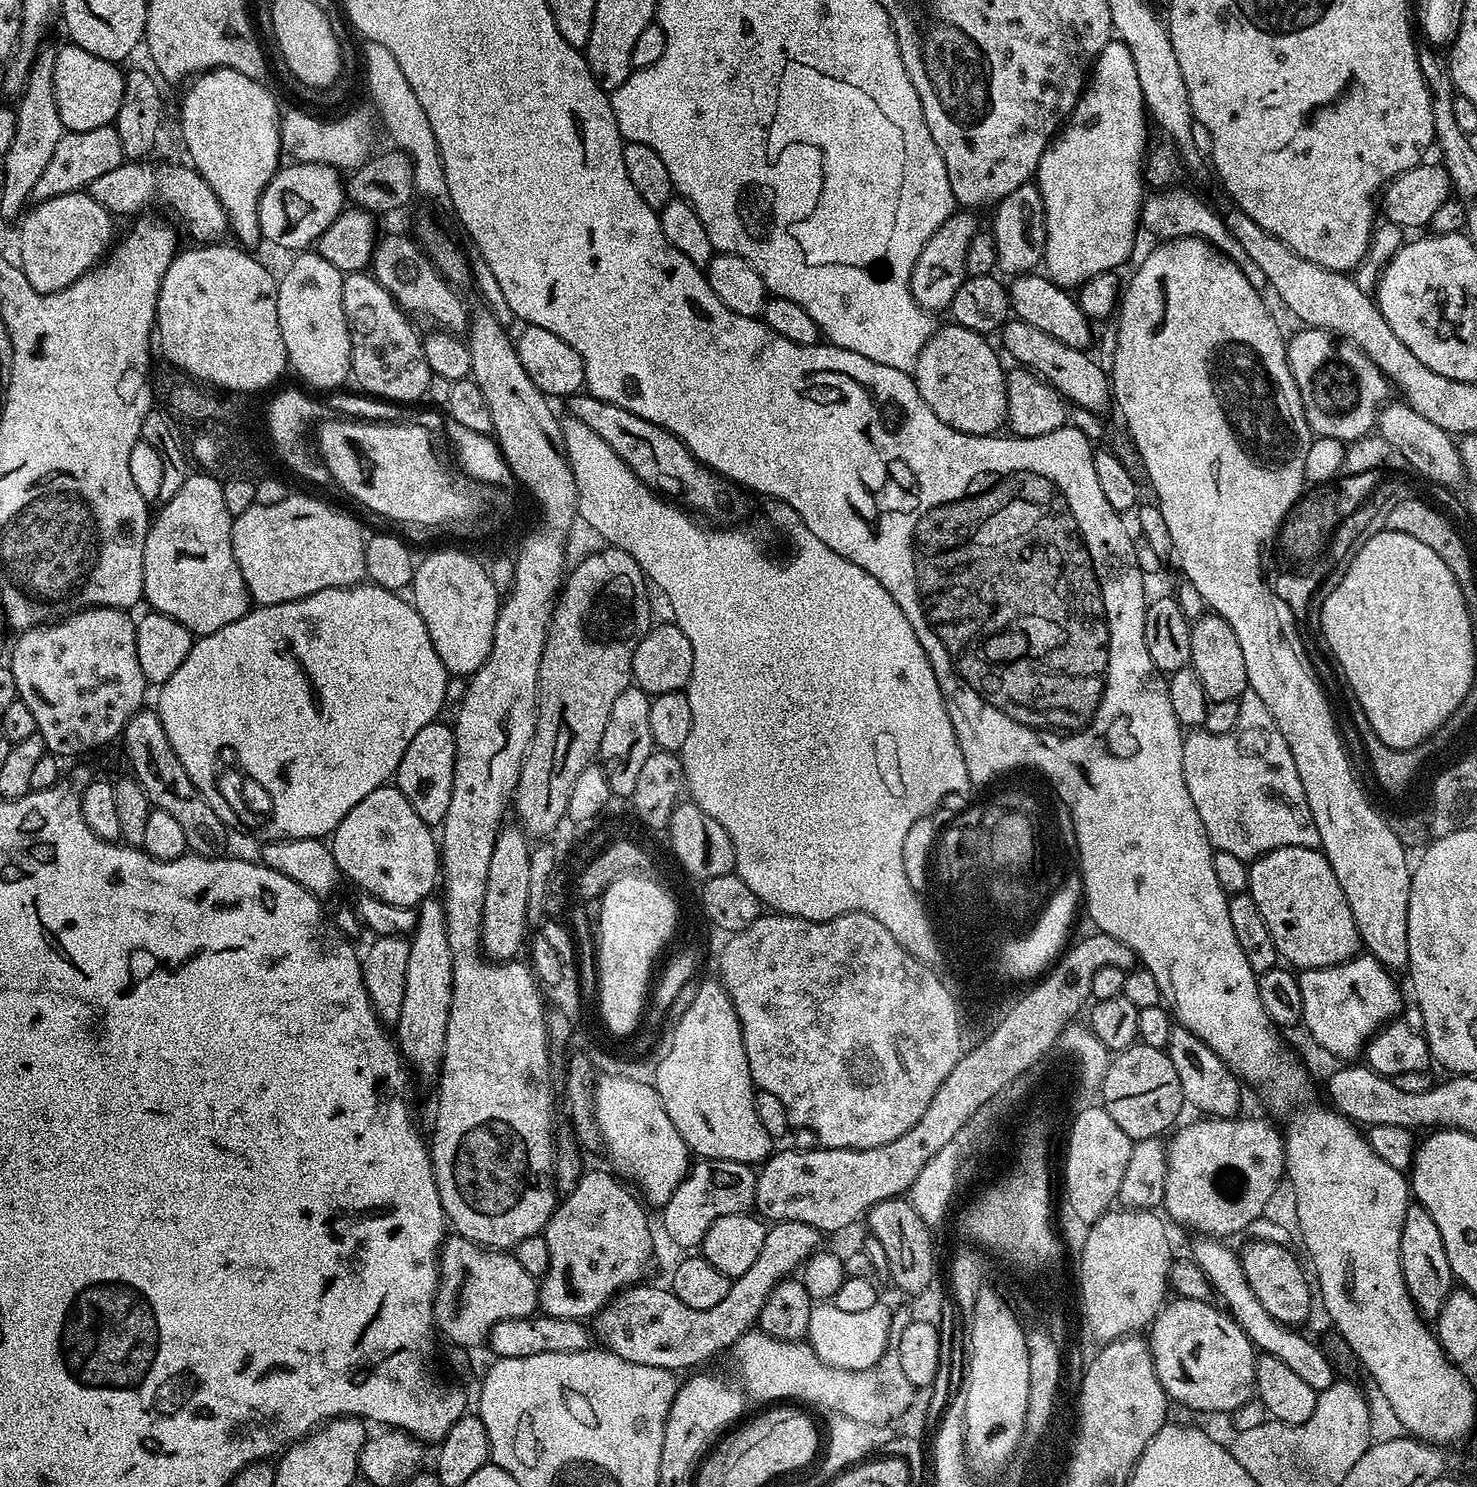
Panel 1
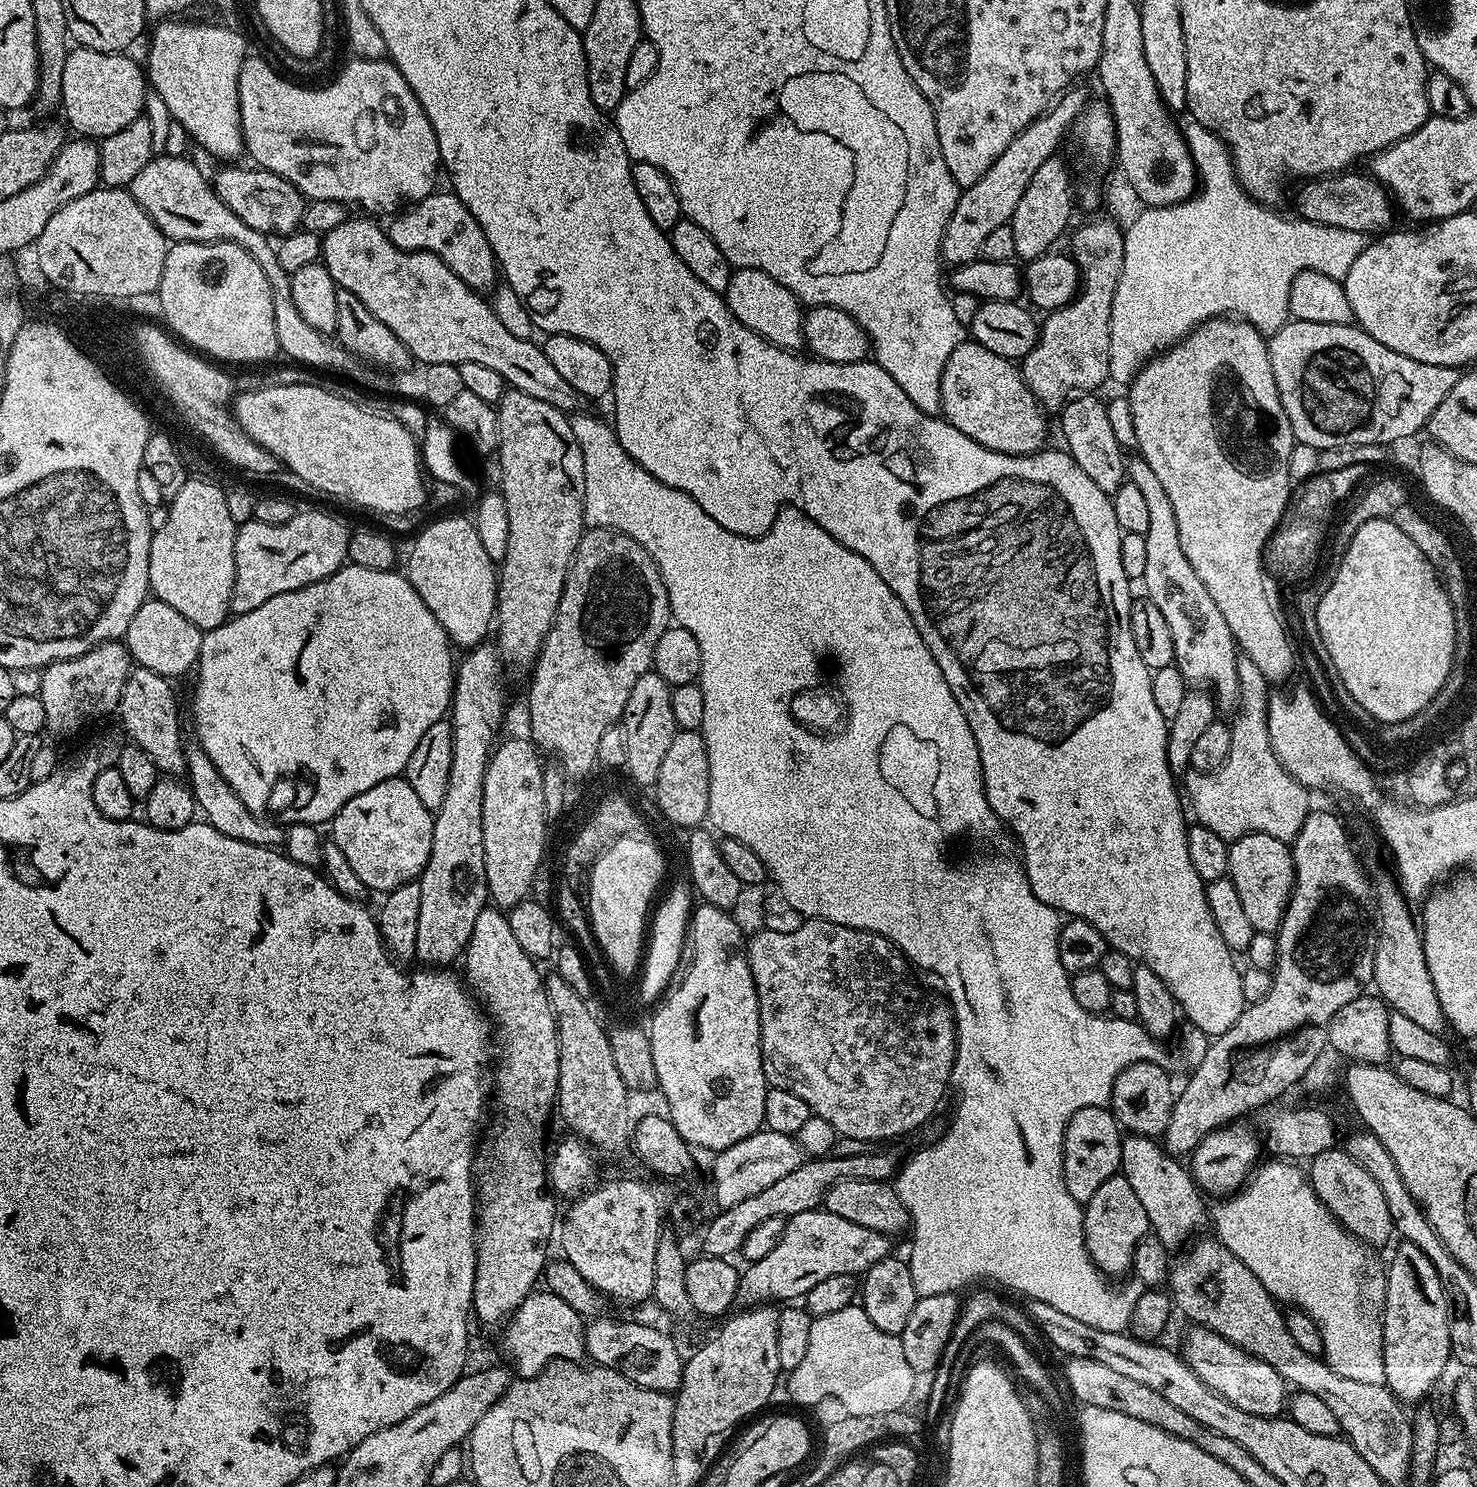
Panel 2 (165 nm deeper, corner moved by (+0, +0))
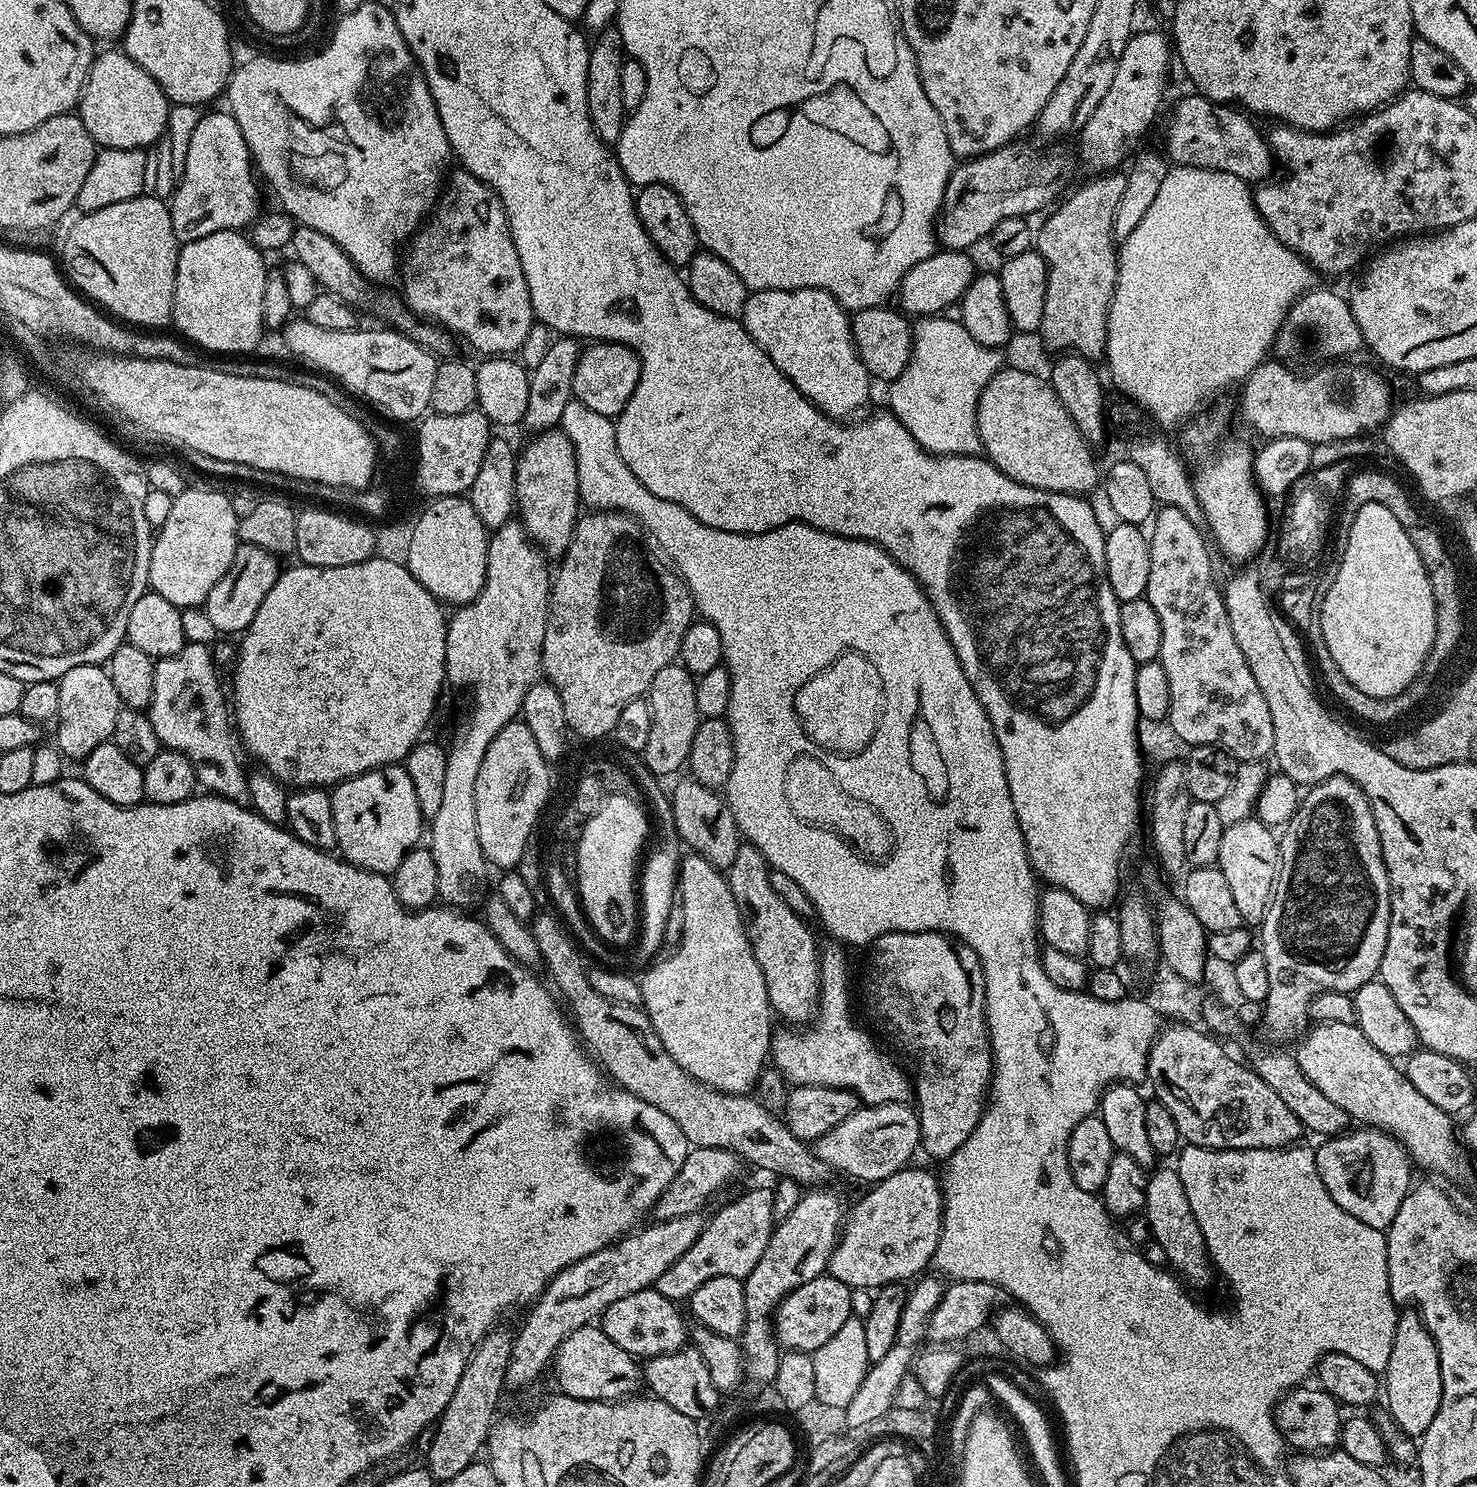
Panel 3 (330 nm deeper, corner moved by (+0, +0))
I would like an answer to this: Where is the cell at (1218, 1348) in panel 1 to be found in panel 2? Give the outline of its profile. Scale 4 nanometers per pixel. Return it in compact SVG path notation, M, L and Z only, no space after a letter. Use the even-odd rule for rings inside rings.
M1199 1326L1189 1327L1189 1332L1184 1336L1184 1348L1182 1355L1184 1361L1214 1390L1214 1394L1222 1394L1226 1402L1234 1402L1238 1410L1246 1410L1246 1414L1258 1414L1259 1416L1279 1416L1285 1411L1290 1399L1289 1385L1266 1362L1254 1358L1246 1350L1234 1346L1226 1338L1222 1338L1214 1330Z

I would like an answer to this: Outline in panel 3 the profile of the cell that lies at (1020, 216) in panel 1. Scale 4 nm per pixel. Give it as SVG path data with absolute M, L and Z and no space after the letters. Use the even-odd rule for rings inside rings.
M1160 30L1133 32L1126 42L1126 50L1122 50L1122 58L1118 58L1118 70L1102 102L1098 102L1094 114L1090 114L1078 132L1080 160L1089 168L1089 173L1107 174L1119 169L1129 159L1128 151L1136 136L1155 122L1156 111L1164 98L1164 83L1168 80L1168 63L1174 60L1169 37L1165 33L1164 36Z

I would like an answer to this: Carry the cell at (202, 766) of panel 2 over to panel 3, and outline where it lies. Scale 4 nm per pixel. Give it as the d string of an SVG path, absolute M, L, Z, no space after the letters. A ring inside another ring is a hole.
M185 643L178 654L159 657L155 666L154 694L146 711L161 745L190 758L196 768L197 785L205 793L247 805L248 775L236 757L238 744L234 739L234 724L226 703L225 685L224 688L220 685L221 673L212 661L212 648Z

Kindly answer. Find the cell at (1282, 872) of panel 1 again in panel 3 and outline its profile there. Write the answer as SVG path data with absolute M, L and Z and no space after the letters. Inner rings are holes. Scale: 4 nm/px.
M1257 818L1227 825L1222 834L1222 847L1218 849L1218 867L1222 874L1226 874L1226 883L1230 885L1230 894L1238 906L1241 921L1248 926L1263 924L1276 886L1276 873L1280 871L1277 833Z

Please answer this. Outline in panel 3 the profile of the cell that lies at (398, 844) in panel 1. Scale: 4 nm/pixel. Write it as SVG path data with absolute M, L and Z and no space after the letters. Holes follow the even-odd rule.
M387 764L370 770L361 776L343 780L330 792L334 810L334 834L339 855L355 868L365 868L368 872L391 874L398 870L398 862L406 858L412 848L421 843L420 831L425 831L426 817L418 810L418 797L414 795L414 782L410 782L407 767Z

